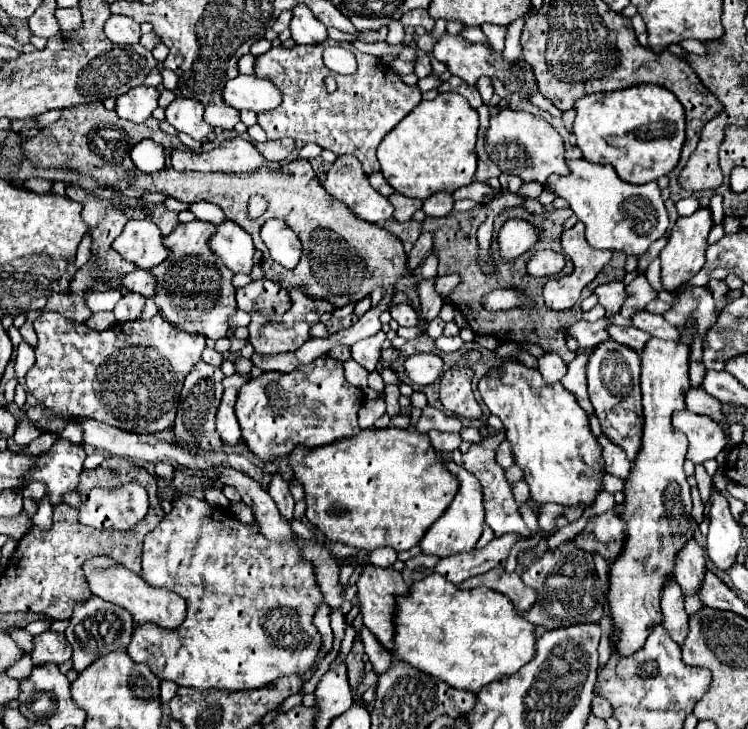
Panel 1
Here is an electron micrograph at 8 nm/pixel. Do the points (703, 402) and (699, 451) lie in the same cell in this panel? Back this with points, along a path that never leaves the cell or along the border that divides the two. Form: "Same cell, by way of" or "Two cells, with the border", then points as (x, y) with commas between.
Two cells, with the border (686, 409), (694, 412), (694, 414), (709, 416), (724, 428), (728, 436), (726, 451)

